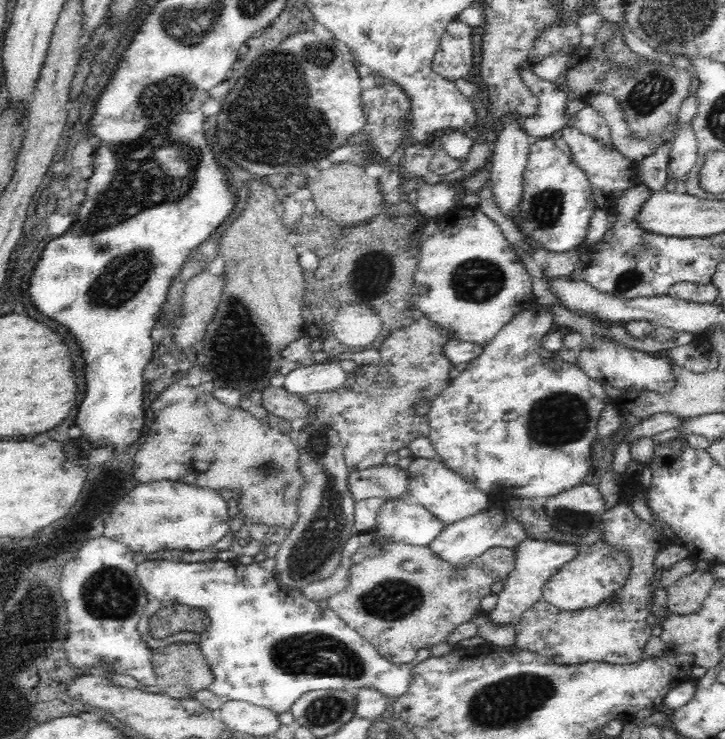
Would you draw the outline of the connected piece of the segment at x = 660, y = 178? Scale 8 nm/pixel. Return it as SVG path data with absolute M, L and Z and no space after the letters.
M664 144L664 147L661 147L655 156L650 156L644 162L634 165L637 177L645 182L654 193L666 191L670 150L672 150L672 144Z

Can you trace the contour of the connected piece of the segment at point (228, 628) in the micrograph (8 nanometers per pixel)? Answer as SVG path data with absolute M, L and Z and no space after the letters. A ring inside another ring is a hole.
M150 559L136 568L136 578L144 585L148 604L137 627L143 640L153 650L178 642L199 642L204 656L211 664L215 680L209 689L224 702L241 700L256 706L264 706L276 713L290 712L296 700L305 692L332 689L359 689L372 687L384 691L390 699L397 699L408 692L412 685L413 671L418 664L433 657L430 649L418 652L415 660L406 664L394 664L372 647L356 629L350 628L336 611L310 600L302 589L282 584L274 569L269 571L258 562L242 564L238 560L214 560L214 562L184 562L166 559ZM172 604L186 604L204 611L209 618L208 628L202 632L176 633L168 638L154 638L150 633L150 618L157 610Z

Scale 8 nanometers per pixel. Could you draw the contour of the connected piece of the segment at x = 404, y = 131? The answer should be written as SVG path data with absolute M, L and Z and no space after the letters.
M385 80L382 86L375 85L370 90L362 91L361 105L366 117L366 124L360 133L352 136L346 143L366 141L366 143L370 143L370 149L375 156L389 158L413 127L413 120L408 119L412 112L410 95L406 95L404 92L406 89L392 80Z

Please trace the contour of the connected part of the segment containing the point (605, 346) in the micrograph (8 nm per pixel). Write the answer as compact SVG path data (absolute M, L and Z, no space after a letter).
M602 341L595 349L583 348L577 362L588 376L603 385L611 384L619 389L635 390L636 392L670 392L676 388L676 375L672 371L674 362L666 355L650 356Z

